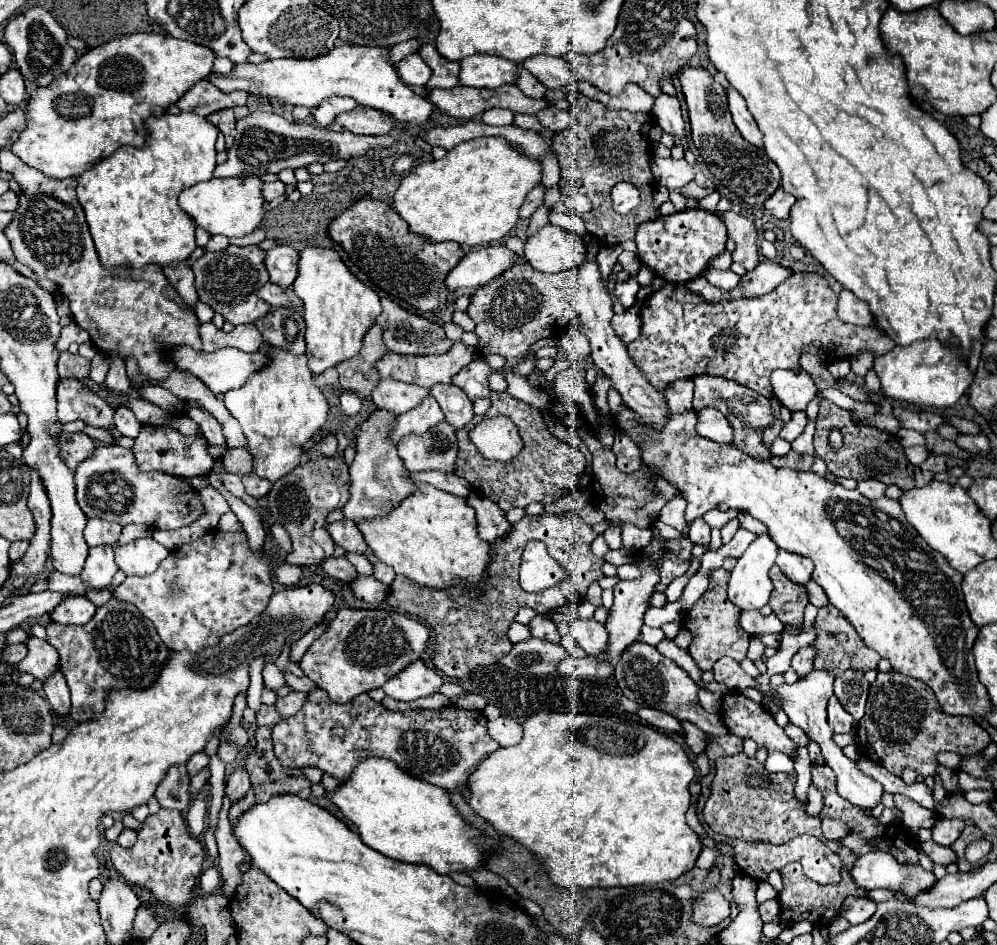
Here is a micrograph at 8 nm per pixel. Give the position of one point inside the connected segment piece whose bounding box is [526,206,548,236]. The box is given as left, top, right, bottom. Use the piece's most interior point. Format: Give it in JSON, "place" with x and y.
{"place":[540,218]}

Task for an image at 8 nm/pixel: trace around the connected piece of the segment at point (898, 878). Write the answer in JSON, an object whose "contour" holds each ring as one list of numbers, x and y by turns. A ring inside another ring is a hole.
{"contour":[[880,850,860,856,854,864,852,878,868,892,876,888,908,892,908,900,914,900,918,894,928,892,932,884,936,884,934,874,924,870,918,862,900,864,892,854]]}

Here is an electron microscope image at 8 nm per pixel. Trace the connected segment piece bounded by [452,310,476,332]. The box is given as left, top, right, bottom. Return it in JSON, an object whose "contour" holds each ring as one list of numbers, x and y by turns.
{"contour":[[454,310,454,314,452,314,452,322,456,322,458,326,462,326,464,330,468,330,468,332,472,332,474,330,474,320,466,314,466,312,460,312,460,310]]}

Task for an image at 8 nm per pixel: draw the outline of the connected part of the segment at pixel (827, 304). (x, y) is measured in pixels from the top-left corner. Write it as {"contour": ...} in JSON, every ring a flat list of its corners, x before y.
{"contour":[[814,272,792,274,766,296,724,300,718,304,706,302,698,294,690,292,684,284,668,284,642,304,642,332,634,342,628,344,628,354,656,390,664,390,668,384,680,378,708,374,734,380,770,400,770,374,778,368,800,368,798,358,802,352,814,352,822,362,834,362,838,358,852,358,864,350,872,350,876,356,880,356,894,348,894,340,880,334,878,328,842,322,836,314,836,304,838,296,832,292,826,280]]}

